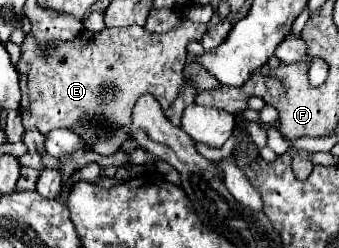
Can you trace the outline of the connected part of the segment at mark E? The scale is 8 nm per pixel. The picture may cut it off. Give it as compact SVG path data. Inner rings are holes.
M183 18L183 24L167 34L153 34L141 26L131 28L105 28L101 32L83 30L75 40L61 42L53 40L47 46L41 46L33 34L25 36L21 44L21 56L17 62L19 70L19 88L21 88L21 108L19 114L23 118L23 128L37 128L41 134L49 134L55 128L75 128L91 122L93 118L103 118L117 128L131 124L131 112L139 96L151 94L159 100L159 104L167 110L171 102L179 96L185 80L183 66L187 62L187 44L191 40L201 40L207 32L205 24L195 24Z

